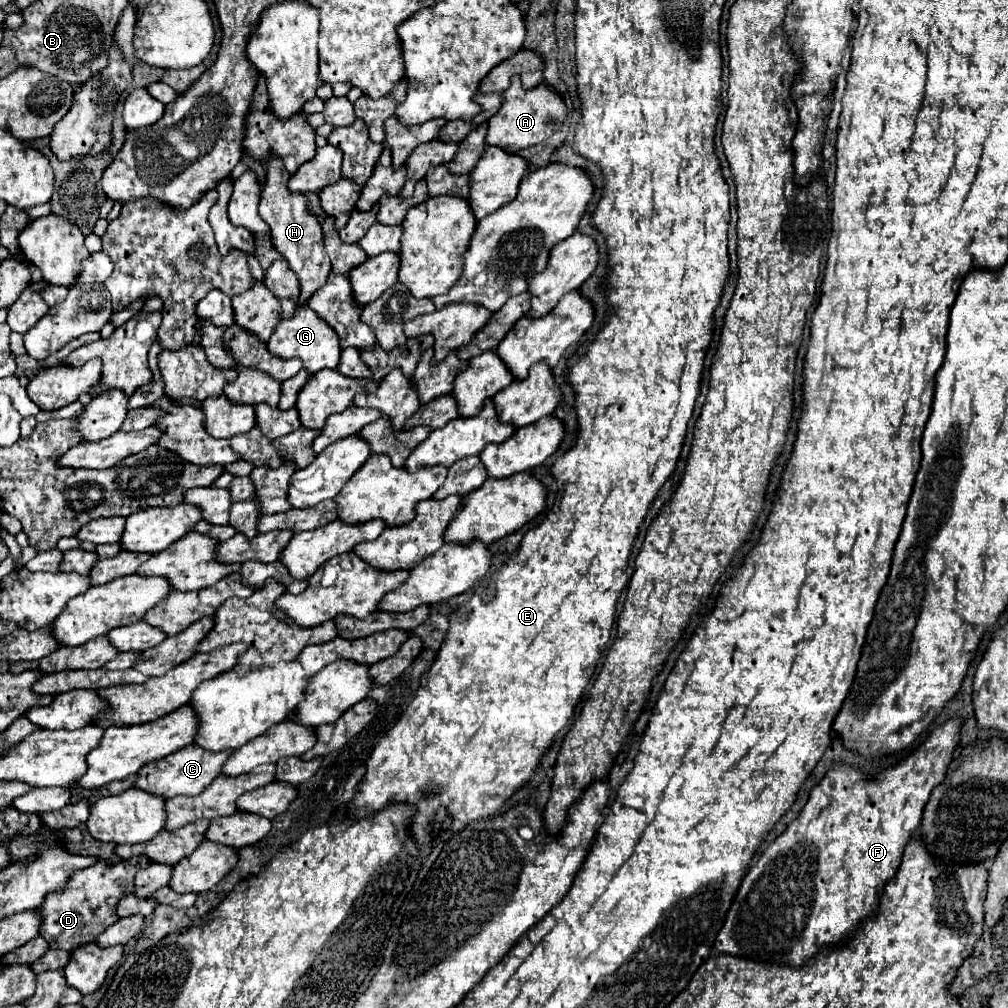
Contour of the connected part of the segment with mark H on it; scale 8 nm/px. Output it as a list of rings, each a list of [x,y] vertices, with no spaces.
[[[268,157],[268,161],[264,161],[264,167],[266,167],[266,181],[262,189],[260,217],[270,227],[274,247],[280,249],[290,269],[300,279],[300,289],[302,289],[300,305],[304,305],[308,297],[326,283],[326,277],[330,273],[330,261],[328,261],[328,253],[324,253],[324,237],[320,233],[320,221],[314,213],[310,213],[308,197],[304,193],[292,193],[288,189],[290,175],[286,173],[280,157]]]

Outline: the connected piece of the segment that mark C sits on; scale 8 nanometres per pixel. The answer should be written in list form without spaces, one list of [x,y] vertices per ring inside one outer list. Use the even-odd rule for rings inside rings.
[[[192,743],[180,751],[164,757],[164,759],[160,759],[160,761],[144,765],[138,773],[136,787],[156,793],[156,795],[164,795],[168,799],[176,797],[176,795],[200,795],[200,791],[204,791],[222,773],[222,767],[230,755],[232,755],[232,751],[208,753],[208,749],[200,749],[200,745]]]

